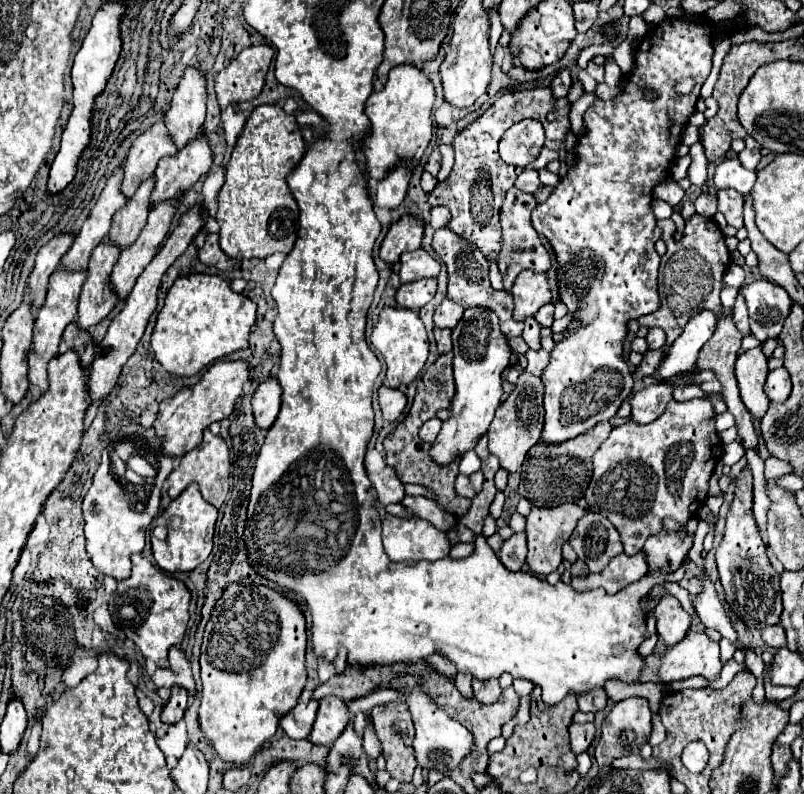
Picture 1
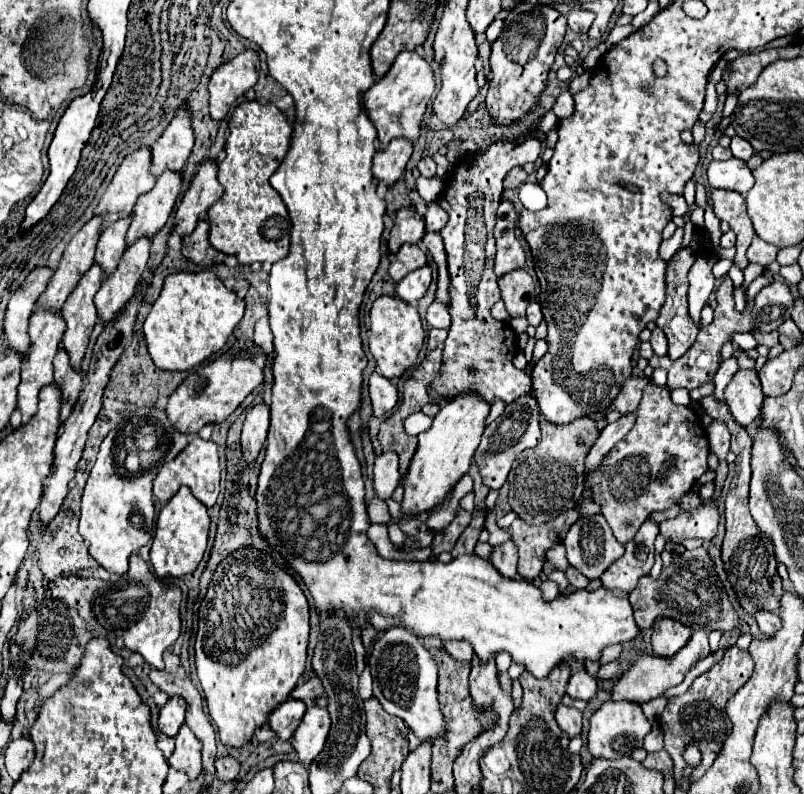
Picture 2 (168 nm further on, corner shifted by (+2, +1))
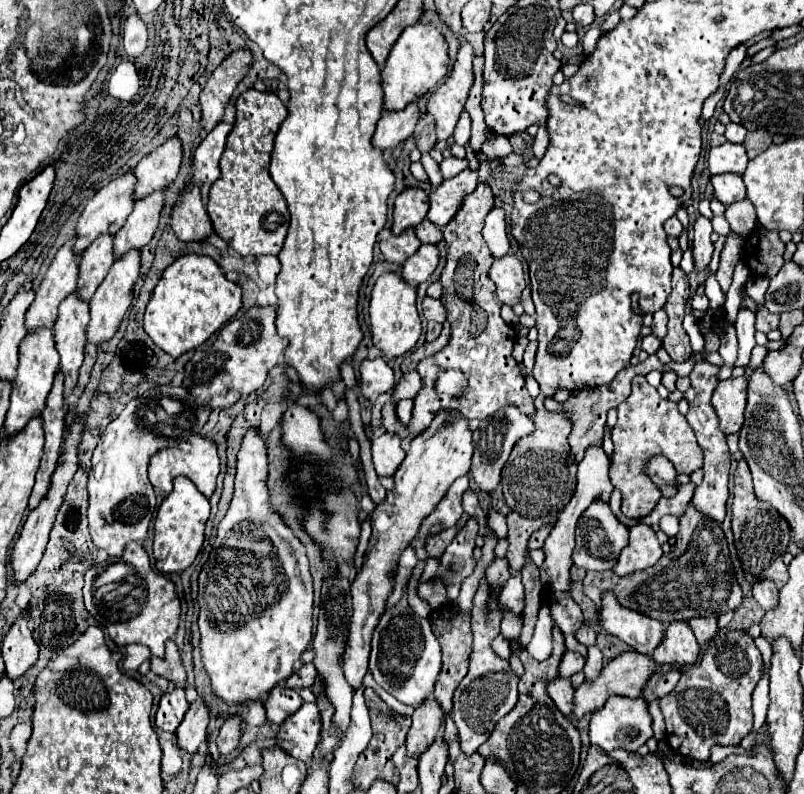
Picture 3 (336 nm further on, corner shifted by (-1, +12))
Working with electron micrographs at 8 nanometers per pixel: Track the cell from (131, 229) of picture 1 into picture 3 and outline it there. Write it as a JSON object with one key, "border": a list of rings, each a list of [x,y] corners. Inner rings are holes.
{"border":[[[99,236],[79,260],[79,278],[77,278],[77,296],[85,302],[91,300],[97,284],[103,282],[111,264],[113,264],[113,236]]]}

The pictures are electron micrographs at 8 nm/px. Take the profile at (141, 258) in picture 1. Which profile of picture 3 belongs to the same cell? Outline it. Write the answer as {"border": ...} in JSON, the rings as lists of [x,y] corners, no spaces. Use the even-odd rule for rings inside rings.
{"border":[[[127,252],[127,256],[123,256],[123,260],[117,260],[109,274],[105,276],[105,280],[99,284],[99,288],[95,290],[91,302],[89,302],[89,314],[91,314],[91,320],[89,320],[89,326],[87,326],[87,342],[89,344],[103,344],[107,340],[111,340],[127,312],[127,308],[131,306],[131,300],[133,300],[133,286],[135,282],[139,280],[139,252]]]}

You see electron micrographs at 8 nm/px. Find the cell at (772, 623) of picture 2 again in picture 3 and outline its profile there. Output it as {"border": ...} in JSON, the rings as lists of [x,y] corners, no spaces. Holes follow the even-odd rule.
{"border":[[[759,580],[759,582],[755,582],[753,584],[753,596],[763,606],[763,610],[775,608],[775,600],[777,600],[775,582],[773,580]]]}

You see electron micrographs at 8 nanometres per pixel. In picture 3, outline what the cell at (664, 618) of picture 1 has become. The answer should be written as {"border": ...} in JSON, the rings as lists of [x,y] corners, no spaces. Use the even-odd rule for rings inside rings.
{"border":[[[671,622],[665,630],[663,644],[655,648],[653,660],[657,664],[675,664],[679,670],[697,662],[701,646],[697,644],[687,622]]]}

